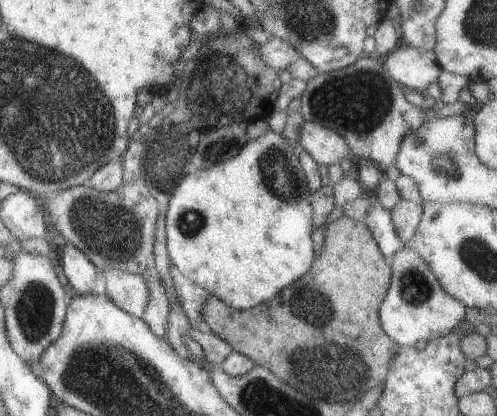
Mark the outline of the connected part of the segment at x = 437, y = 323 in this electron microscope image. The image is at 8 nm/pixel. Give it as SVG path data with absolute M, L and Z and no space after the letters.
M404 245L398 252L394 253L391 260L391 278L388 294L380 305L379 321L382 324L382 330L400 347L414 347L418 340L427 340L430 342L435 338L447 335L454 331L464 320L466 307L462 302L450 296L438 282L432 269L420 258L414 249Z

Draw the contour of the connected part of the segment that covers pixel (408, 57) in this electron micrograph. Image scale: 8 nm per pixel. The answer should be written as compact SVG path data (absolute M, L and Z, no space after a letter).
M400 44L382 59L383 67L403 87L427 92L432 83L438 82L443 68L436 62L434 51L423 51Z

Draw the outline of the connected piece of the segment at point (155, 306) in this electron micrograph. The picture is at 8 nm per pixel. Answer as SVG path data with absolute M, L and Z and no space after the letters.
M161 280L149 283L149 288L152 290L151 300L142 315L142 320L158 338L164 339L167 333L166 320L168 320L171 309L170 302L168 302L168 296L162 287Z

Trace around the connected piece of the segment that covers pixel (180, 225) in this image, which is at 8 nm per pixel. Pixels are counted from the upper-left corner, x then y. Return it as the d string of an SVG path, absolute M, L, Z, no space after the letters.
M267 130L265 134L249 140L236 156L221 163L216 163L210 168L199 171L190 171L180 180L175 192L169 198L168 210L166 210L166 242L167 253L171 265L174 265L187 279L194 284L205 288L210 295L222 300L228 306L238 310L248 310L262 303L272 300L278 296L286 286L290 286L294 280L304 276L310 270L310 264L314 262L314 251L312 244L313 206L311 203L311 192L306 182L306 173L299 161L299 155L293 149L291 142L280 133Z

